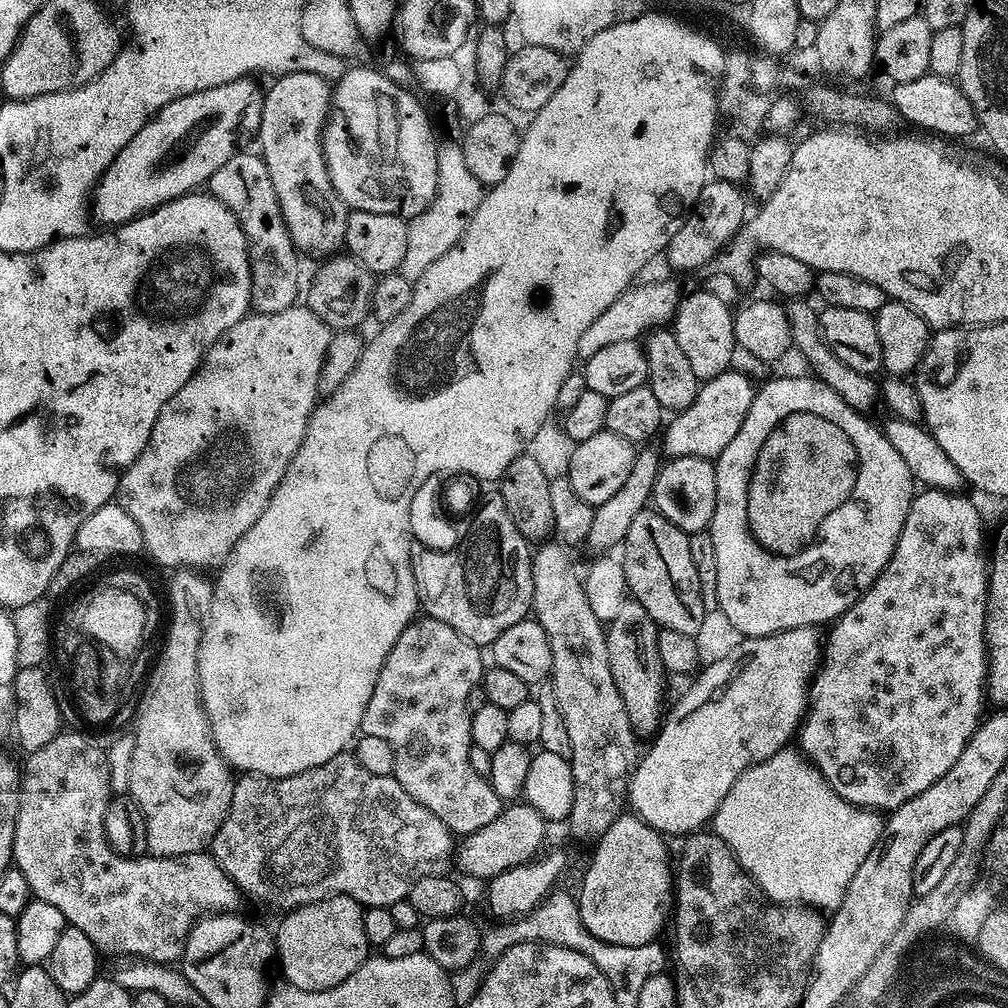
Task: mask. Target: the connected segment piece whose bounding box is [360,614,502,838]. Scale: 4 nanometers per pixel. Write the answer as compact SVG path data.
M427 614L421 615L398 634L398 642L394 642L390 654L386 654L378 682L374 682L374 694L370 694L370 702L366 702L360 723L363 735L390 742L394 750L394 775L402 790L406 790L414 802L426 806L434 818L442 818L444 825L460 838L490 826L490 822L500 816L502 807L487 775L470 766L472 714L466 712L466 698L484 675L486 660L480 657L480 652L481 649L462 638L458 630L450 630L446 622L438 622Z

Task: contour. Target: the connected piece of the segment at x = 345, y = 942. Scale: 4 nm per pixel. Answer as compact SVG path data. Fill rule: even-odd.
M327 896L313 904L301 908L293 908L283 917L284 920L274 928L274 956L280 960L280 968L284 971L283 979L287 983L298 986L298 990L330 990L338 986L338 982L346 982L358 966L362 966L370 955L370 945L366 942L366 930L362 926L362 914L365 907L349 896Z

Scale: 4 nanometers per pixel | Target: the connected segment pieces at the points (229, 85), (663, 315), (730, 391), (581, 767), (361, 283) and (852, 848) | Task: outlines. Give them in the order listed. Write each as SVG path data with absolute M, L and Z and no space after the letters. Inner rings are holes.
M245 78L226 82L222 86L214 86L210 90L191 92L171 100L156 115L144 121L144 125L122 146L122 150L110 162L110 166L100 175L94 185L94 199L90 204L90 216L100 226L119 226L127 224L146 212L160 208L166 202L176 200L180 196L197 191L207 185L208 179L235 152L241 151L248 139L255 137L260 131L260 115L264 105L264 92L254 82L255 79Z
M673 281L634 284L614 300L613 305L590 322L590 327L576 343L576 355L581 361L589 360L605 346L622 341L637 341L648 329L667 325L676 314L680 301Z
M729 370L718 374L718 378L703 381L690 406L677 411L671 417L673 420L667 421L666 429L663 431L663 434L665 433L663 451L665 453L668 451L669 457L697 456L703 460L712 460L720 456L722 450L730 446L734 434L742 430L742 422L746 422L746 414L758 391L757 385L755 383L752 385L752 380L753 377L749 373Z
M544 542L540 549L532 552L532 578L534 592L532 594L531 615L546 630L546 638L550 641L552 655L552 675L550 677L551 695L556 698L556 709L560 712L562 722L566 726L566 734L570 738L572 773L574 774L574 806L570 806L567 827L572 827L576 836L599 837L621 815L620 806L624 806L628 794L628 777L636 766L638 751L636 740L638 734L633 730L630 718L626 714L626 702L622 702L622 694L618 686L614 686L614 674L610 674L610 658L606 654L605 625L594 618L594 610L590 610L590 602L586 602L586 594L581 577L572 569L569 549L559 542Z
M332 254L328 260L312 276L312 281L307 281L306 307L322 322L326 322L333 330L356 330L364 319L369 319L372 311L373 296L376 290L377 277L361 260L356 260L351 254Z
M789 746L762 762L752 764L742 773L738 782L734 782L734 786L730 786L730 794L726 794L726 798L722 798L718 810L712 816L710 828L718 838L722 838L722 842L726 842L726 846L732 851L732 857L771 903L798 904L819 910L824 914L831 914L842 902L842 898L850 886L850 878L854 878L854 874L858 874L858 866L862 866L862 862L866 862L866 854L870 854L870 850L874 850L874 846L884 835L885 823L885 817L879 811L871 808L859 808L856 804L843 800L826 782L826 778L822 778L822 774L817 771L815 765L809 764L795 747Z

